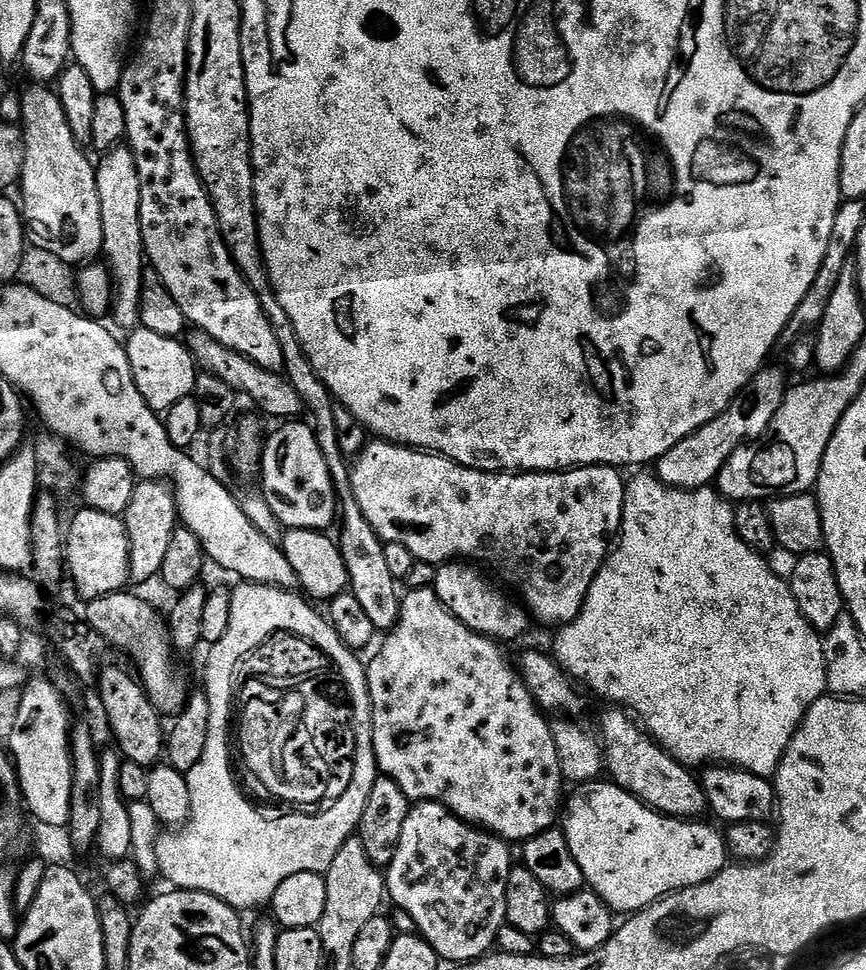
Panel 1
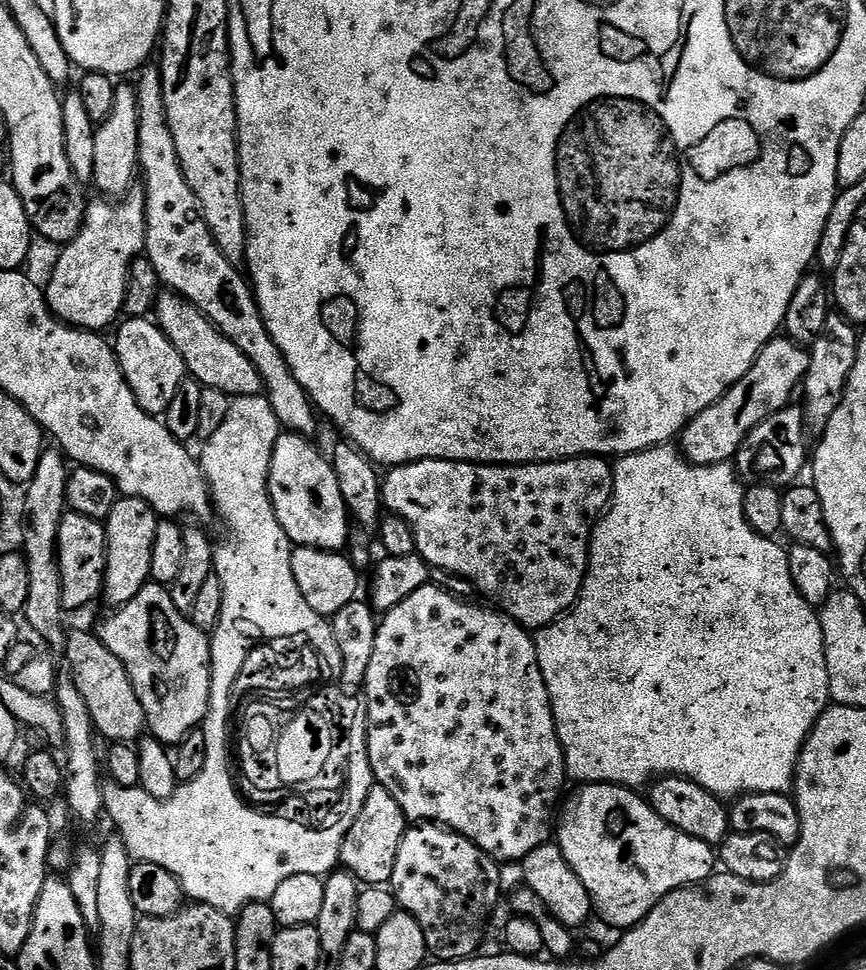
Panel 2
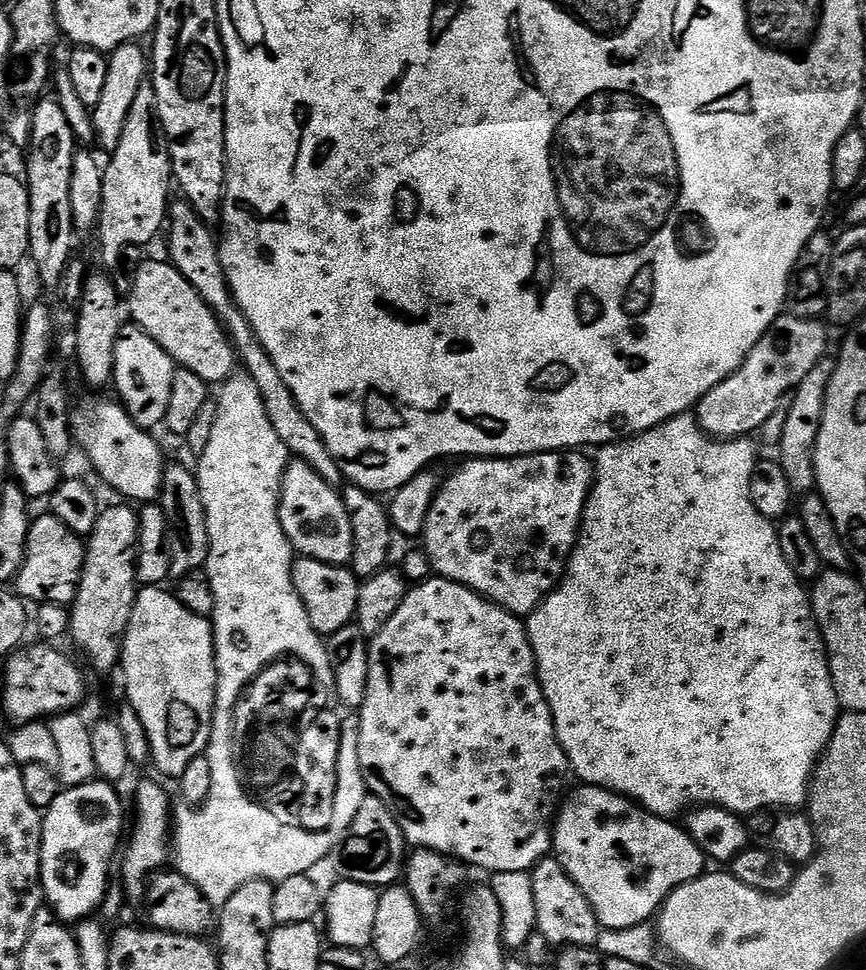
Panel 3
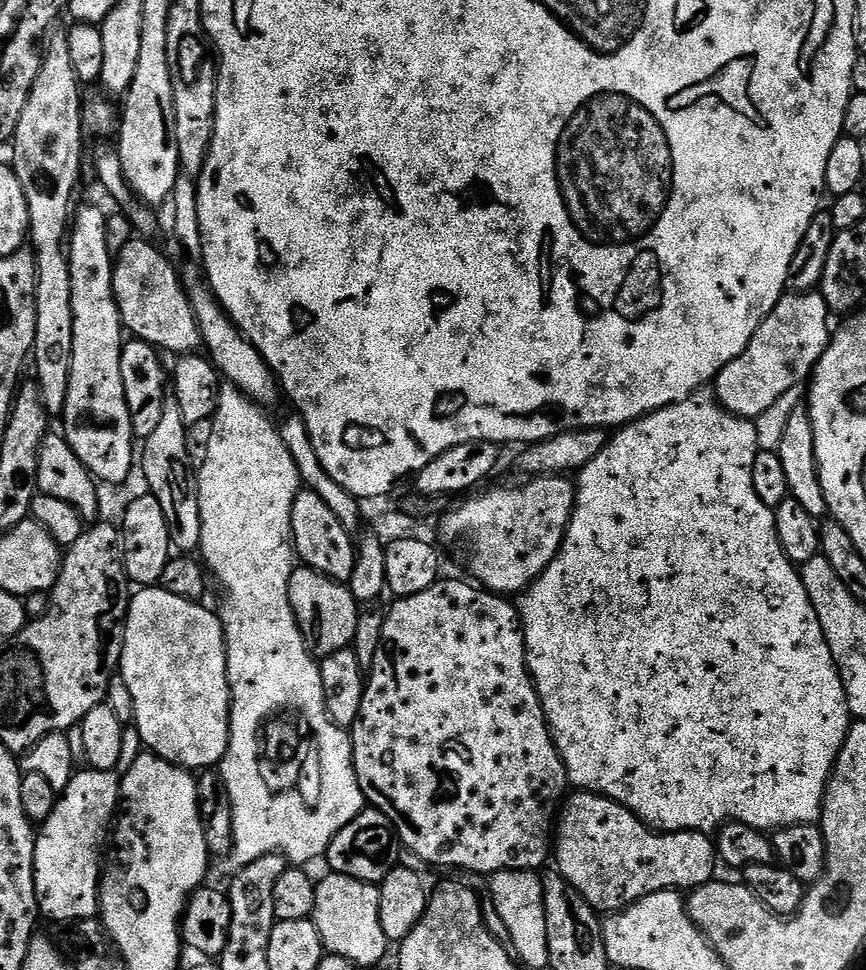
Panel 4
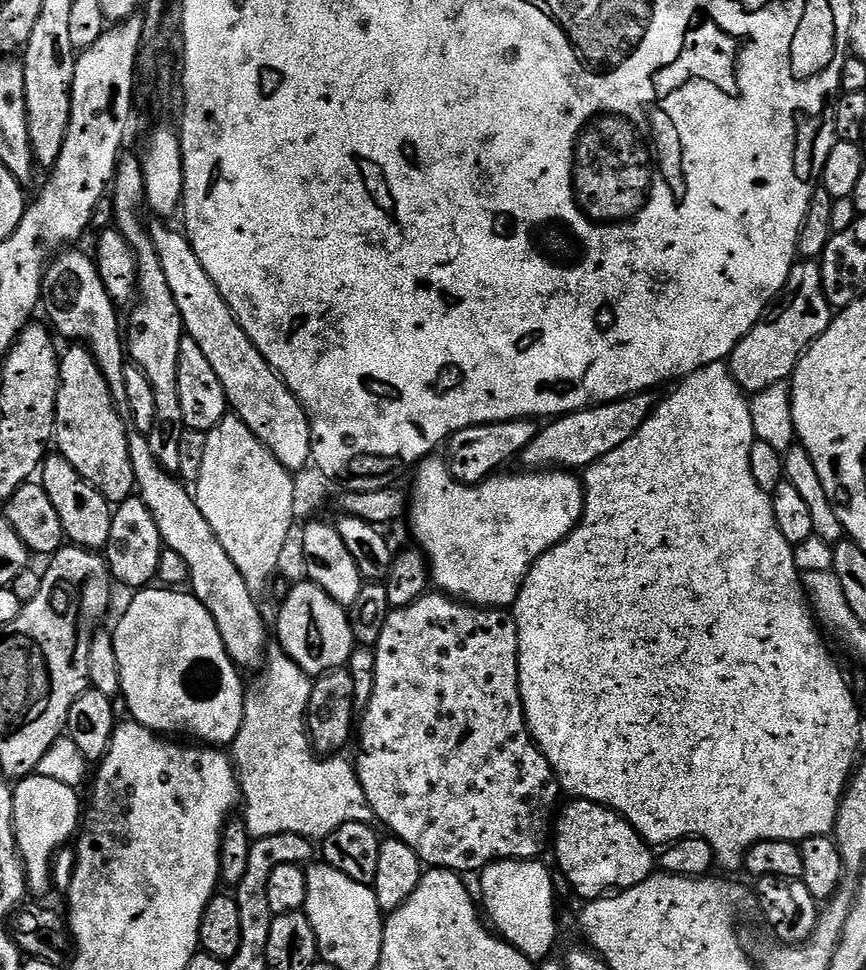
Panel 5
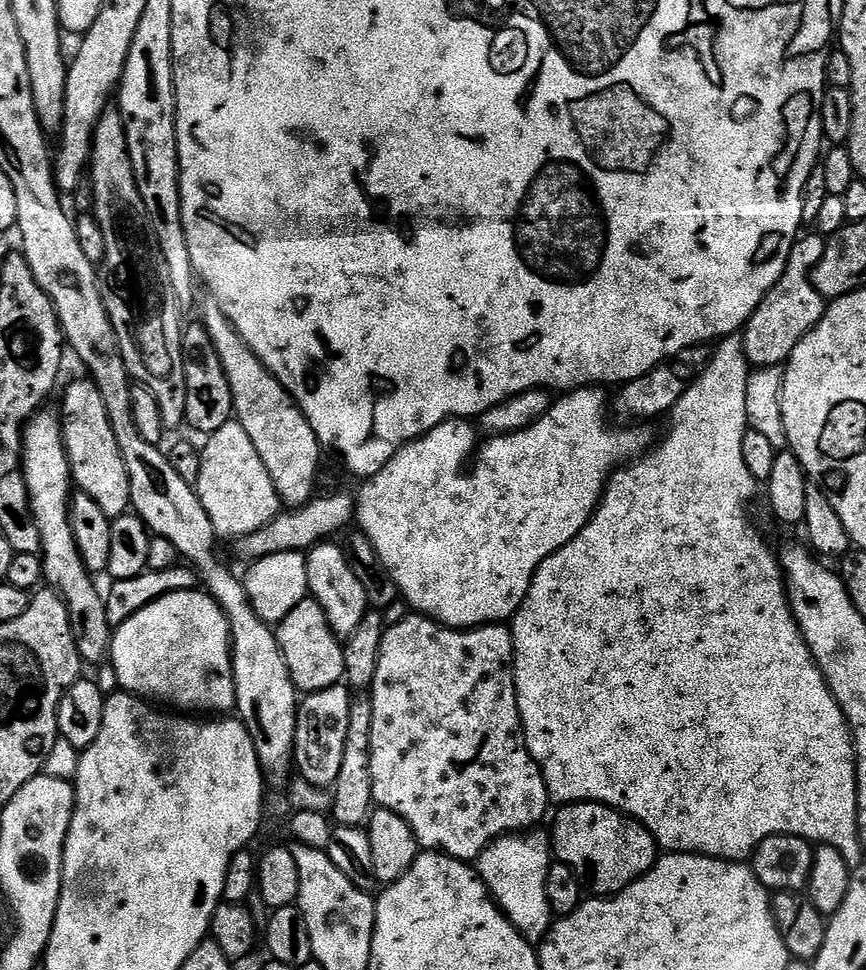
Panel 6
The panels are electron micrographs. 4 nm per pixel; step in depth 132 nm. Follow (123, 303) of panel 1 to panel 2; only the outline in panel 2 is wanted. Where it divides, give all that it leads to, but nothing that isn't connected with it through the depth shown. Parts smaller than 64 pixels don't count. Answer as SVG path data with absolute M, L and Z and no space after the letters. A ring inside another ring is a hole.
M131 83L116 84L114 107L110 118L97 127L94 138L94 174L91 183L96 184L97 193L108 198L120 198L133 187L132 179L137 179L140 155L138 154L138 98Z

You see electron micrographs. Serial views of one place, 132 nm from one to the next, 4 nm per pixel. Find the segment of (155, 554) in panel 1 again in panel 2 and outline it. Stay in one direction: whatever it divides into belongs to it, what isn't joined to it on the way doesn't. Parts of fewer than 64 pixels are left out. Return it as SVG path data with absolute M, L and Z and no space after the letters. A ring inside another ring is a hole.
M124 496L117 499L114 510L110 510L107 520L103 521L106 530L106 542L108 543L108 557L104 567L104 591L103 599L109 600L112 606L119 606L133 600L152 580L150 570L150 558L154 558L154 534L158 530L160 520L156 511L142 498Z

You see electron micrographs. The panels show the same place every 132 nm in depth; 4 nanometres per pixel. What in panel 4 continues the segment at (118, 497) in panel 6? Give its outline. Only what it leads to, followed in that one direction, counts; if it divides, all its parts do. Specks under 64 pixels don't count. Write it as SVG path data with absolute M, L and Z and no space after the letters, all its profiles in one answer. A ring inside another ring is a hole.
M84 204L75 209L70 220L70 235L66 240L70 266L70 294L74 314L74 358L70 362L70 386L66 390L66 406L62 413L62 435L70 442L70 450L78 454L78 462L86 466L92 479L104 484L120 484L132 472L132 444L130 410L126 406L126 386L122 386L122 350L126 332L120 322L120 311L114 298L112 265L114 253L106 246L110 224L96 204Z

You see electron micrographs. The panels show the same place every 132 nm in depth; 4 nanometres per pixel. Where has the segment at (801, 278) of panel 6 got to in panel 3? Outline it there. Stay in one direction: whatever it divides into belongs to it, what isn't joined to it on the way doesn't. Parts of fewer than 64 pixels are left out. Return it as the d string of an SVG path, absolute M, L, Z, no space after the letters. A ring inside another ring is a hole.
M781 314L768 327L764 337L754 346L754 350L750 350L739 370L727 376L721 384L714 386L714 390L710 390L700 399L694 409L694 415L701 430L718 440L738 440L751 437L753 435L751 432L759 433L766 420L782 403L782 396L797 388L802 378L806 378L806 374L810 374L810 370L814 370L814 366L818 366L818 362L825 359L827 352L824 351L828 348L827 330L829 331L820 320Z

